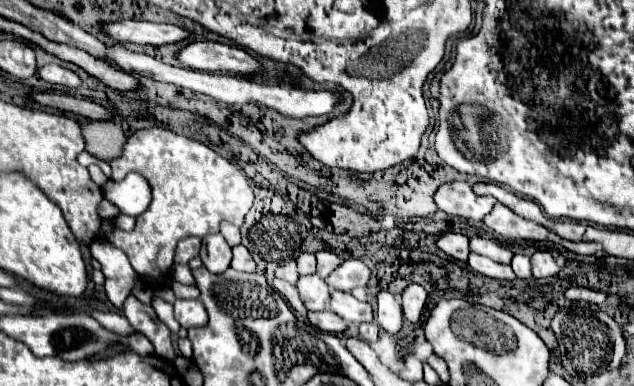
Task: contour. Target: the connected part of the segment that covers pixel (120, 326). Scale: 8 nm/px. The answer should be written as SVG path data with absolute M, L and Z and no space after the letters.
M93 310L93 312L89 312L103 328L107 328L107 330L111 330L111 332L117 332L117 334L121 334L121 336L129 336L129 334L135 334L135 330L127 324L127 320L123 318L123 314L117 314L114 311L108 312L97 312L97 310Z

